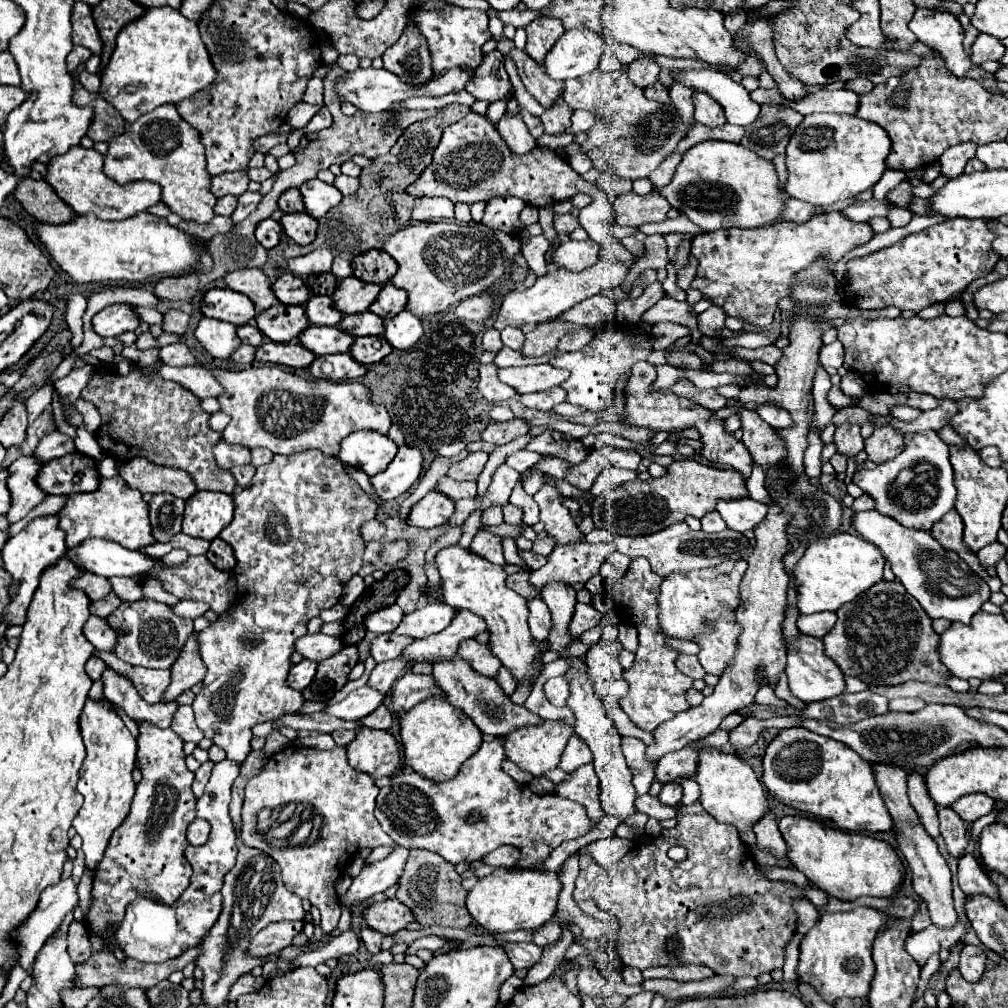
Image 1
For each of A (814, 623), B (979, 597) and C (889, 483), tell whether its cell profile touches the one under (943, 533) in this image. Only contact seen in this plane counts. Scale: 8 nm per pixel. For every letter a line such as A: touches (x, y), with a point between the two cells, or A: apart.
A: apart
B: touches (951, 551)
C: touches (941, 518)

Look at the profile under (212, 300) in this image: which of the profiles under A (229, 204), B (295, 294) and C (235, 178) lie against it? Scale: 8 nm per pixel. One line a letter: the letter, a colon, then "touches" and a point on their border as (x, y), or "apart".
A: apart
B: apart
C: apart

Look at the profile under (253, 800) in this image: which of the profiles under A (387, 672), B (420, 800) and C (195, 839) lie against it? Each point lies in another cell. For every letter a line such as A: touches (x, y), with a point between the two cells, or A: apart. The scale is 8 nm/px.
A: apart
B: touches (379, 822)
C: apart

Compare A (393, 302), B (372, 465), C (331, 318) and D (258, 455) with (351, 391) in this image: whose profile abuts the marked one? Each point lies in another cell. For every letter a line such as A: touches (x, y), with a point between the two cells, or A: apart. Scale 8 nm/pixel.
A: apart
B: touches (358, 431)
C: apart
D: touches (264, 447)

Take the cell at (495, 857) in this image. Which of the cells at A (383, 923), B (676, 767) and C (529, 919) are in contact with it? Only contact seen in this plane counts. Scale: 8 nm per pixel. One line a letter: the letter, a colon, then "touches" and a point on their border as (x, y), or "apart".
A: apart
B: apart
C: touches (507, 867)

